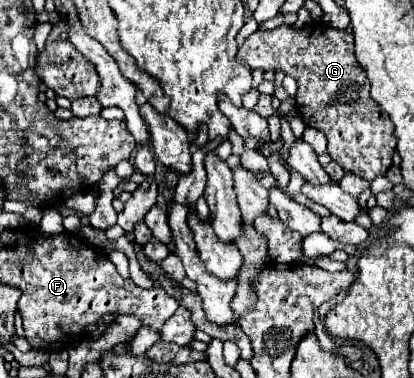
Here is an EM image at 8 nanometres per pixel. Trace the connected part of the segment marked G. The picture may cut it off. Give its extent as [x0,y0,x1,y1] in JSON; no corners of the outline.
[236,23,396,181]

